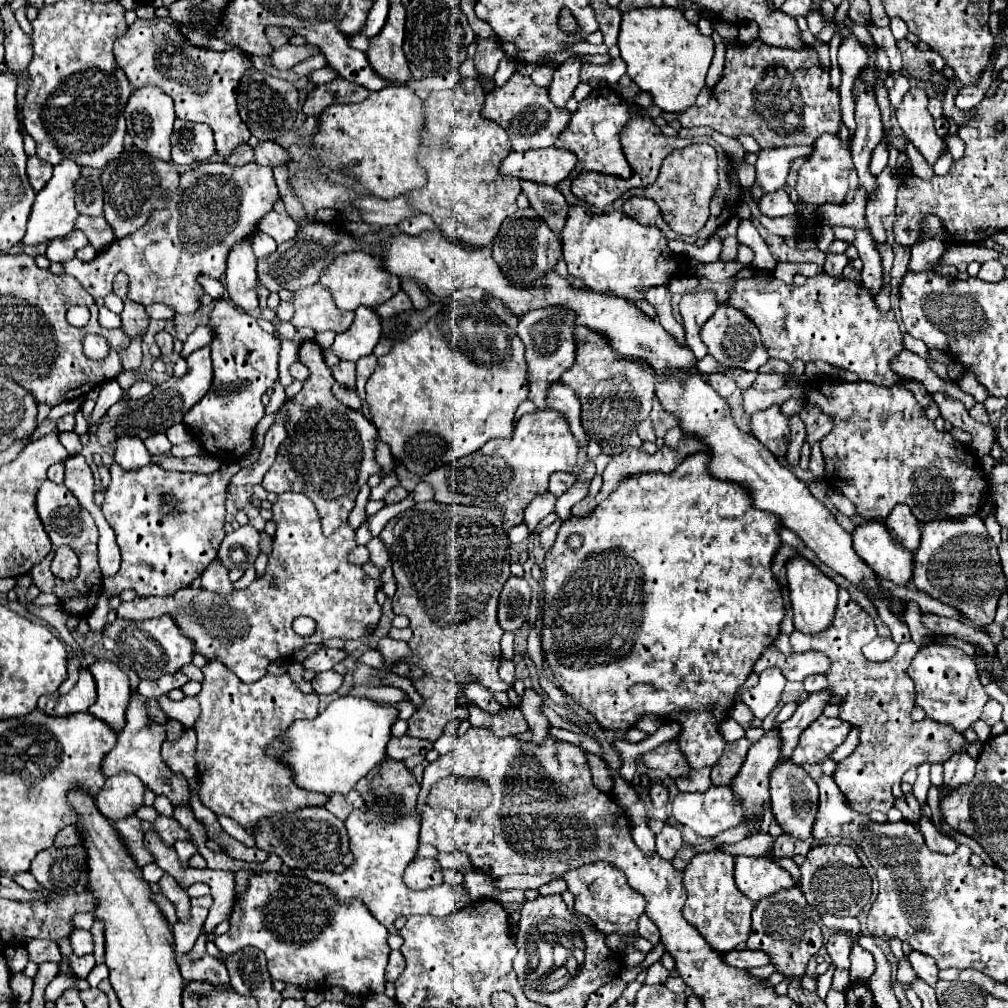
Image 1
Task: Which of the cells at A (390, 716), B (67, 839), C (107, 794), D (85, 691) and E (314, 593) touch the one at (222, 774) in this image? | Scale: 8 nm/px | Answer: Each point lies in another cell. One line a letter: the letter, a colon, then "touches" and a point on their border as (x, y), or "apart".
A: touches (286, 764)
B: apart
C: apart
D: apart
E: touches (235, 673)

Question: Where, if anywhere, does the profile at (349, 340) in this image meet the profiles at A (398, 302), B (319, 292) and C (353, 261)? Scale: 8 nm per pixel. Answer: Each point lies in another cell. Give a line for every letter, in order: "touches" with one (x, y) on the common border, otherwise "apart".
A: touches (377, 314)
B: touches (349, 325)
C: touches (365, 305)

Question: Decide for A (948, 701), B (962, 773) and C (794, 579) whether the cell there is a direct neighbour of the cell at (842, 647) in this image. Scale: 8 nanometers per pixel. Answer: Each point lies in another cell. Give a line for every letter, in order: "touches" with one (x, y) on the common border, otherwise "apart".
A: touches (910, 677)
B: touches (960, 752)
C: touches (831, 619)

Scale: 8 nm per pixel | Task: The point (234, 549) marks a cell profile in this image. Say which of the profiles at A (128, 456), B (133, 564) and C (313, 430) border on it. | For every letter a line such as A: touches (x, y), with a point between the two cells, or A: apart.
A: apart
B: touches (219, 545)
C: apart

